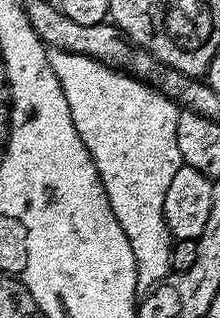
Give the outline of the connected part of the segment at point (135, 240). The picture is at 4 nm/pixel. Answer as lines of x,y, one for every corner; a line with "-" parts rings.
50,50
49,64
51,69
55,69
55,77
59,77
63,97
67,97
67,105
73,114
75,129
95,161
95,169
107,193
107,201
111,201
111,209
119,225
123,225
127,241
131,241
131,253
135,253
137,286
141,289
152,289
164,281
173,265
175,240
170,235
167,221
163,217
163,197
167,197
167,188
175,178
175,173
179,173
183,166
179,141
175,141
178,104
140,79
135,79
132,75
118,71
116,67
109,67
86,55

